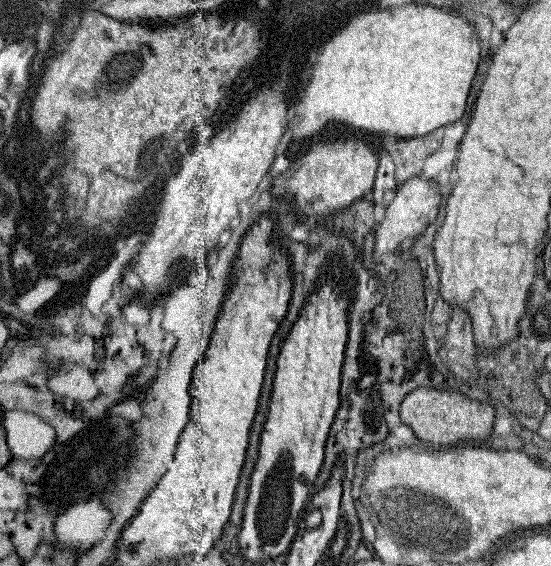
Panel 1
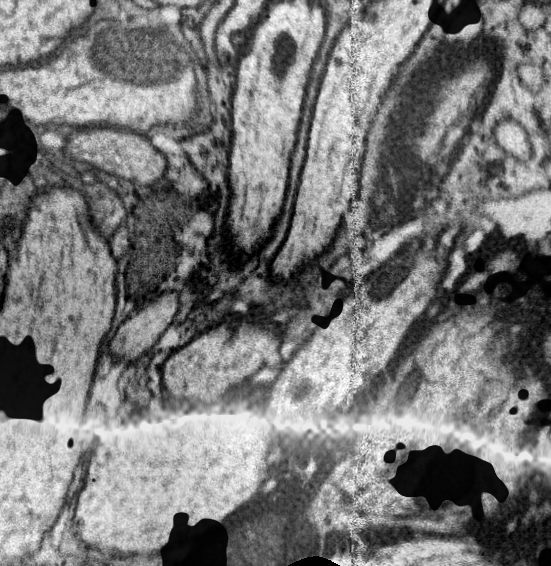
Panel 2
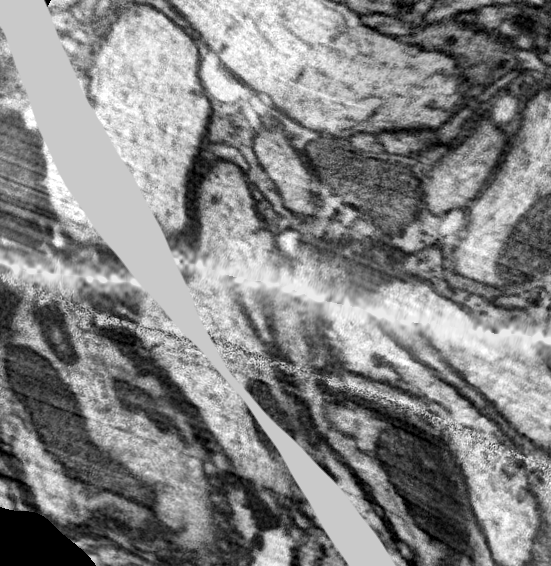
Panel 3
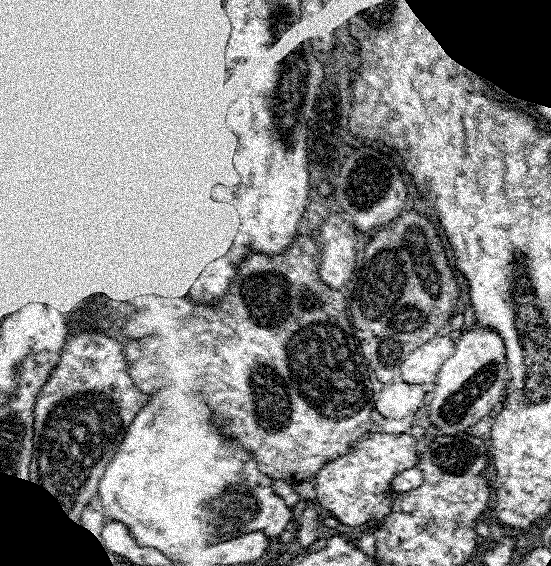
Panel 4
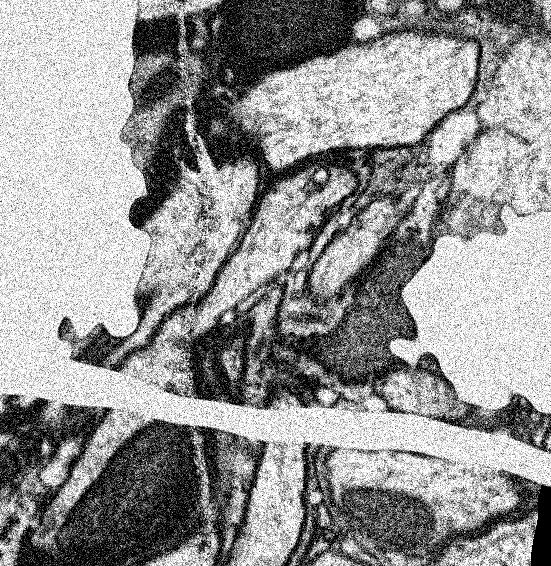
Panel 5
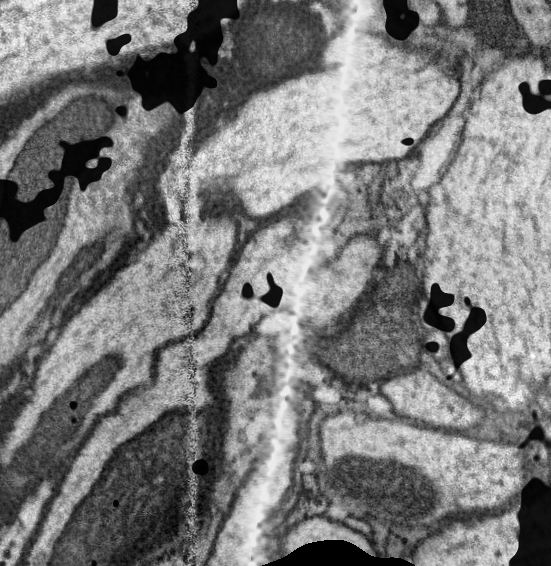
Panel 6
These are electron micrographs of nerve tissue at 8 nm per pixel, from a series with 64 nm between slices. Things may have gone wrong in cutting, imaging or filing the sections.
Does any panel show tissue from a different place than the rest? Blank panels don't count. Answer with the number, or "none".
4

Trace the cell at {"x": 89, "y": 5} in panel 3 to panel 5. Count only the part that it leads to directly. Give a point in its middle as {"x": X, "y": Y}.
{"x": 448, "y": 0}

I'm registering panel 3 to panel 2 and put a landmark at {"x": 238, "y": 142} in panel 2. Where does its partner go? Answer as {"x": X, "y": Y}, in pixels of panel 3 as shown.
{"x": 428, "y": 291}

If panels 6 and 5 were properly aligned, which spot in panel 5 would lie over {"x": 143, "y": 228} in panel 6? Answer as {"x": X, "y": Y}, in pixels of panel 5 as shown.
{"x": 156, "y": 193}

